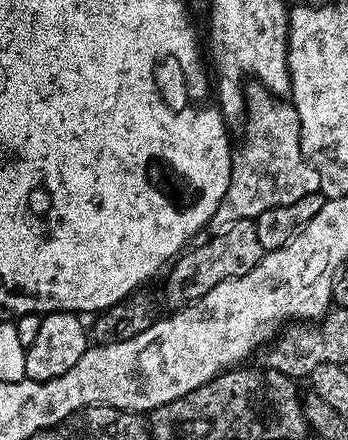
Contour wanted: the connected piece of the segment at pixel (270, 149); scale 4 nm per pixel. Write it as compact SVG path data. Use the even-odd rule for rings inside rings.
M252 83L245 92L245 119L241 131L243 137L237 140L233 148L231 177L225 198L221 198L209 225L210 231L215 234L225 232L231 224L241 222L242 219L254 220L265 210L273 210L273 206L289 206L289 202L297 202L297 198L305 198L319 191L317 170L305 159L301 150L299 115L294 104L276 96L261 84Z

